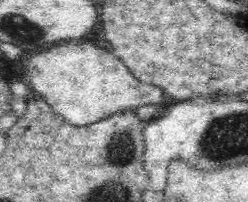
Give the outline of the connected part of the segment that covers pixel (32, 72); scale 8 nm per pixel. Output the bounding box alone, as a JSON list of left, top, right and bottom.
[22,43,168,126]

